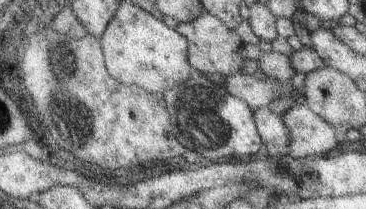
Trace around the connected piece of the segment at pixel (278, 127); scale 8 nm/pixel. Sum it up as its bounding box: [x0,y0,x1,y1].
[252,106,288,146]

